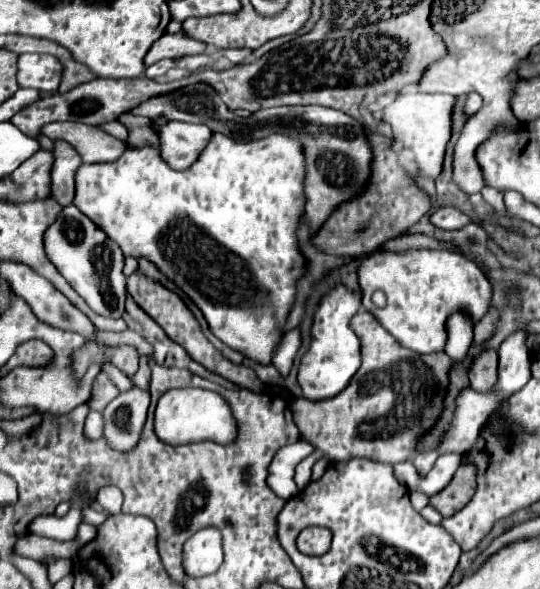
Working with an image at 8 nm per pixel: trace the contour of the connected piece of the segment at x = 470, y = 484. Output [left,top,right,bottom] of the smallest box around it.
[431,458,477,518]

